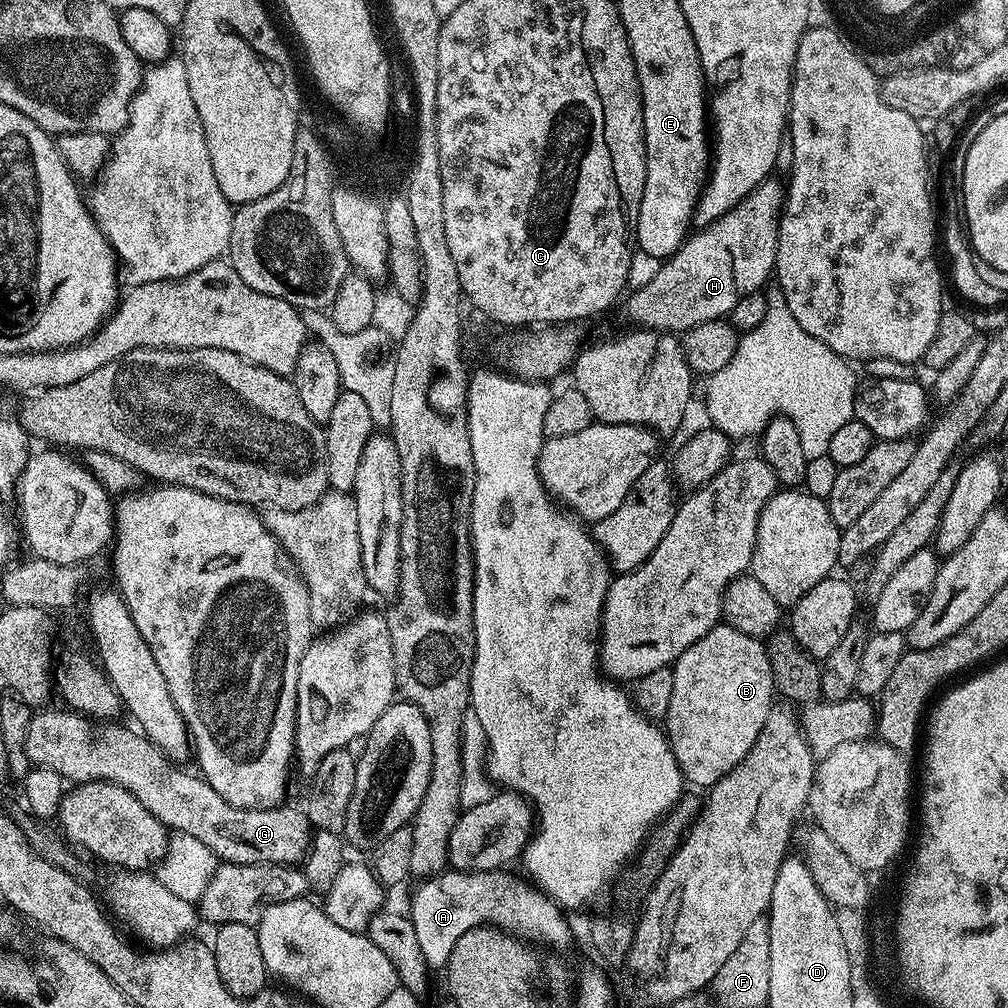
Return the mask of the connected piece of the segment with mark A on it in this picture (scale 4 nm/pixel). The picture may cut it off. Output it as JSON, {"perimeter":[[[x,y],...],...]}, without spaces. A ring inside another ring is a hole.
{"perimeter":[[[445,870],[439,876],[419,881],[412,892],[412,901],[406,907],[406,915],[414,926],[414,938],[422,946],[429,969],[443,969],[450,958],[450,950],[462,934],[471,928],[495,926],[511,932],[533,945],[545,944],[548,950],[564,950],[571,938],[568,920],[559,904],[555,904],[539,888],[527,879],[519,880],[508,870],[494,872],[458,872]]]}

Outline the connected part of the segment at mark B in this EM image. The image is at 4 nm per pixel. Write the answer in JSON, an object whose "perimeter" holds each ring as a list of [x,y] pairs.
{"perimeter":[[[721,622],[702,634],[690,650],[682,650],[671,669],[674,687],[670,690],[670,706],[668,713],[662,717],[662,727],[685,781],[707,790],[727,772],[734,770],[734,766],[750,754],[754,742],[758,742],[766,714],[770,714],[774,707],[772,696],[776,692],[776,683],[772,677],[772,663],[767,647],[757,637],[742,634],[742,630],[734,630],[727,622]]]}

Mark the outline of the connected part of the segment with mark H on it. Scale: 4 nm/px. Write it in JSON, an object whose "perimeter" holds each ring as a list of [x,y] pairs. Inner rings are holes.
{"perimeter":[[[776,178],[766,179],[749,196],[742,198],[742,202],[734,206],[734,210],[722,214],[722,218],[718,218],[713,224],[696,230],[700,232],[693,231],[683,246],[661,263],[658,274],[654,274],[654,282],[627,293],[628,320],[632,323],[629,325],[653,332],[683,334],[702,322],[727,317],[742,298],[761,291],[775,271],[780,214],[784,210],[785,199],[785,185],[781,181],[779,184]]]}

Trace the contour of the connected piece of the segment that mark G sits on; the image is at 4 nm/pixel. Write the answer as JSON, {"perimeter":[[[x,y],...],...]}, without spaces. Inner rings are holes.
{"perimeter":[[[40,710],[33,715],[32,720],[29,722],[29,730],[26,732],[26,757],[32,766],[54,770],[59,776],[63,776],[65,781],[75,782],[76,784],[84,784],[87,780],[110,780],[113,784],[122,786],[127,792],[134,794],[134,798],[138,798],[138,802],[142,802],[142,806],[146,806],[146,810],[150,810],[150,814],[154,814],[154,818],[161,820],[165,828],[181,832],[182,834],[190,834],[190,838],[198,838],[198,842],[206,842],[206,846],[210,846],[210,850],[216,855],[217,861],[225,864],[290,864],[296,866],[308,855],[308,847],[312,844],[312,833],[314,829],[312,823],[308,820],[307,811],[300,809],[299,812],[296,808],[288,808],[289,806],[278,808],[239,808],[230,802],[226,802],[226,798],[222,798],[222,794],[218,794],[218,790],[214,790],[214,786],[207,784],[203,776],[197,774],[195,771],[192,771],[193,773],[183,772],[180,769],[183,767],[177,766],[173,761],[169,760],[155,744],[149,742],[147,736],[133,730],[131,727],[129,727],[130,729],[123,728],[122,725],[116,724],[120,722],[108,722],[100,726],[95,736],[92,733],[93,721],[87,716],[81,716],[80,713],[71,710],[63,710],[64,712],[44,711],[48,710]]]}

